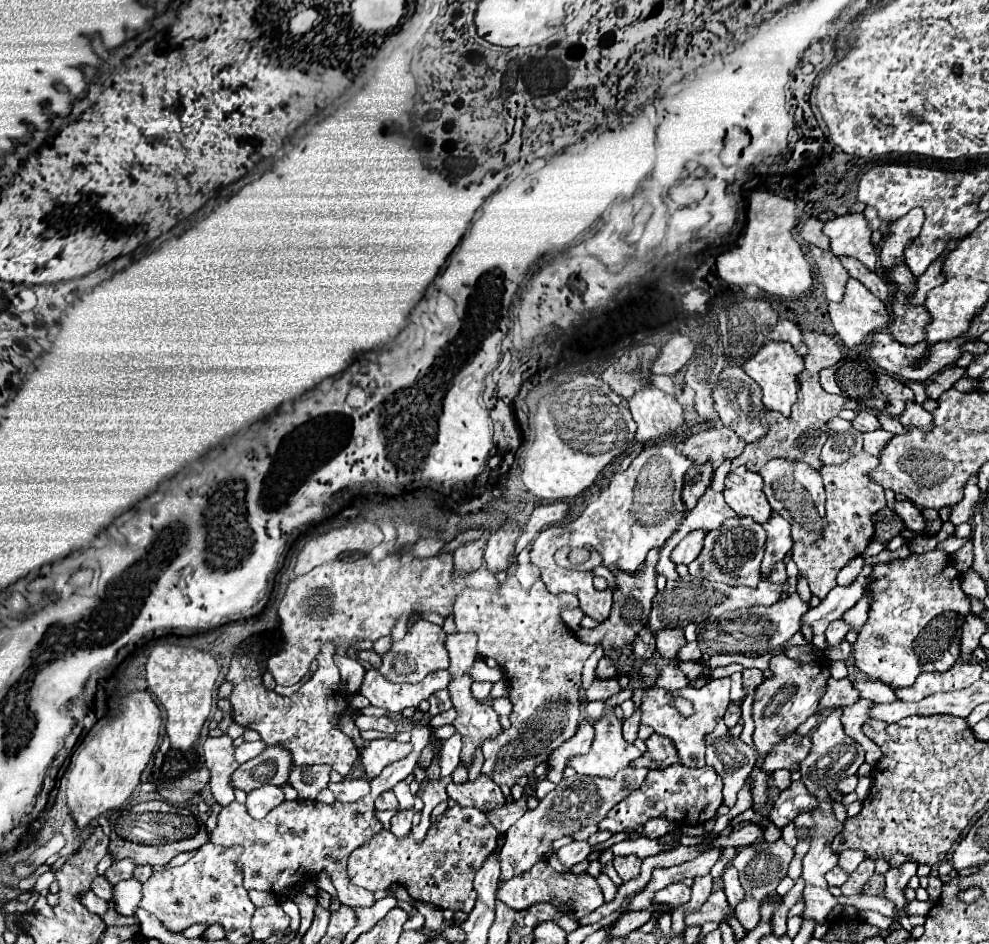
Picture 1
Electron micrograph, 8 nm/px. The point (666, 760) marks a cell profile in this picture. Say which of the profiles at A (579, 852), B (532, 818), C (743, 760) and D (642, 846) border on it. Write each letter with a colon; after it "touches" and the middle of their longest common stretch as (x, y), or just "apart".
A: apart
B: touches (639, 767)
C: apart
D: apart

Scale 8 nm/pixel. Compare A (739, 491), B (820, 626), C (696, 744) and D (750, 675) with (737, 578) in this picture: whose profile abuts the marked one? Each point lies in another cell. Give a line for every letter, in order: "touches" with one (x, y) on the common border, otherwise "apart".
A: touches (751, 519)
B: apart
C: apart
D: apart

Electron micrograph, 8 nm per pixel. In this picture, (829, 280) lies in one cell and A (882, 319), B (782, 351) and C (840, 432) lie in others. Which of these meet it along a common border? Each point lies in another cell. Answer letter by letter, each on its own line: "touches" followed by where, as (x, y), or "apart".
A: touches (843, 295)
B: apart
C: apart

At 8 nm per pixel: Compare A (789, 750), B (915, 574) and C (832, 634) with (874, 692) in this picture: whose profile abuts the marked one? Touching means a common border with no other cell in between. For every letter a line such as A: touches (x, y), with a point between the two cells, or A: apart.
A: apart
B: touches (882, 682)
C: apart

